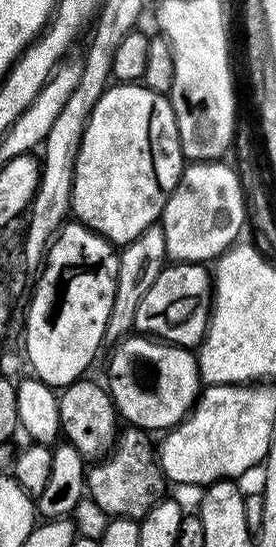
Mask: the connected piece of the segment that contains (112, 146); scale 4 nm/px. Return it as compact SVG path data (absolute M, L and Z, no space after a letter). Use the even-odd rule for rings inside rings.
M112 83L105 89L104 93L98 99L94 111L88 117L88 123L84 128L84 134L81 139L81 147L78 151L76 166L73 171L71 212L79 224L92 229L98 235L102 235L113 245L123 247L129 245L131 241L138 239L152 225L157 224L164 216L164 208L170 199L170 195L178 187L180 176L184 174L186 168L186 158L180 140L178 139L178 123L172 110L171 100L165 94L158 91L150 91L142 83Z

